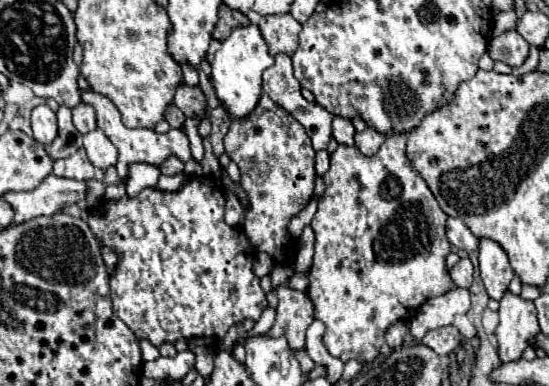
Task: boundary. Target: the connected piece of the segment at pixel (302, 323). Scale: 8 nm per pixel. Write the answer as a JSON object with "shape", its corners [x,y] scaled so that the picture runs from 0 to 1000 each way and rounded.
{"shape":[[[525,738],[503,744],[503,764],[506,764],[503,837],[488,858],[488,868],[495,873],[517,868],[536,909],[554,904],[557,852],[572,832],[572,790],[565,769]]]}

